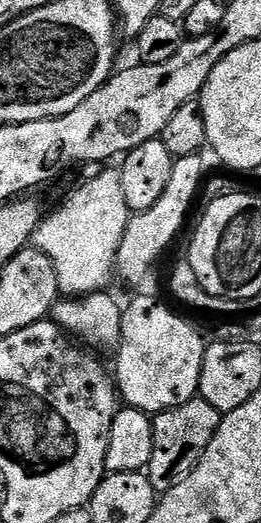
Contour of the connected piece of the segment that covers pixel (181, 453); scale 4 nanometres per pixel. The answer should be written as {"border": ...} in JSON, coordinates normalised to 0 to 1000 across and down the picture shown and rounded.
{"border":[[[766,761],[705,769],[705,776],[674,776],[659,784],[628,784],[586,797],[590,820],[582,822],[582,876],[567,908],[575,925],[594,943],[617,945],[659,937],[659,929],[690,929],[736,899],[782,876],[782,860],[797,860],[797,845],[828,830],[843,815],[854,790],[828,784],[828,776],[797,776]]]}

